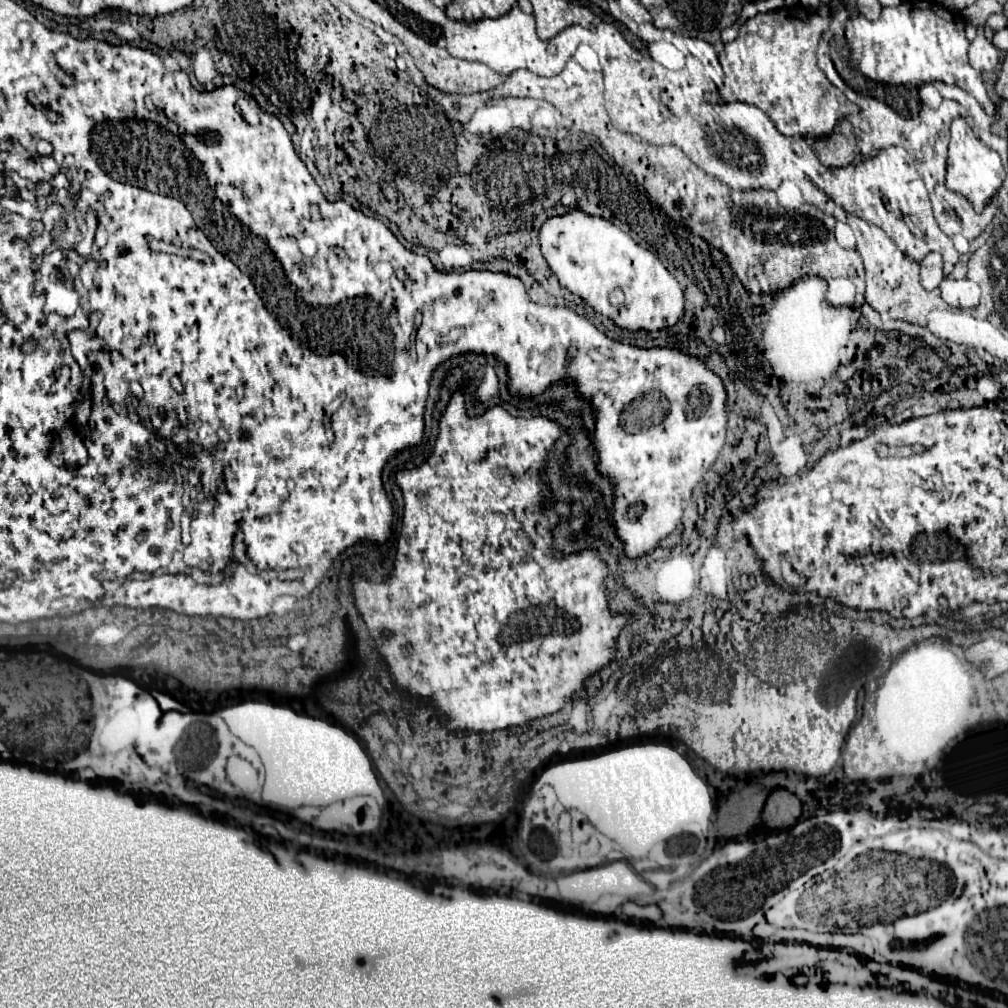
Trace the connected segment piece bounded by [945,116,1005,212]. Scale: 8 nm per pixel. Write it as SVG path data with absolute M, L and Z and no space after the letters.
M957 116L951 122L951 142L949 142L949 158L947 158L947 176L945 186L961 196L965 196L977 212L981 212L987 204L987 200L997 194L1005 178L1005 170L1001 164L1001 158L997 152L993 152L989 146L985 146L973 130L967 126L965 118Z

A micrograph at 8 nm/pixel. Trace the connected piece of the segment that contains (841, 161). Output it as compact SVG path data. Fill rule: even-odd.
M841 120L829 136L815 140L813 150L825 166L847 166L855 158L855 132L851 122ZM853 142L853 148L851 148Z

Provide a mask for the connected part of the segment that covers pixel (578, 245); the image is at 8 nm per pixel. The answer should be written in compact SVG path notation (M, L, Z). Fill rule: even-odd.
M571 210L567 214L557 214L547 218L539 228L541 252L559 278L561 286L571 290L573 294L587 300L595 312L601 312L615 320L617 326L625 330L661 330L673 326L683 316L683 290L679 282L669 274L669 270L661 264L657 254L647 248L641 248L629 234L619 230L613 222L601 216L589 216L583 210Z

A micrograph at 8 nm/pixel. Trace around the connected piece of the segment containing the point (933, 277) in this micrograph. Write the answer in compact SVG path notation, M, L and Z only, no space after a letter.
M929 252L921 260L921 284L925 290L935 290L943 280L943 262L939 252Z

